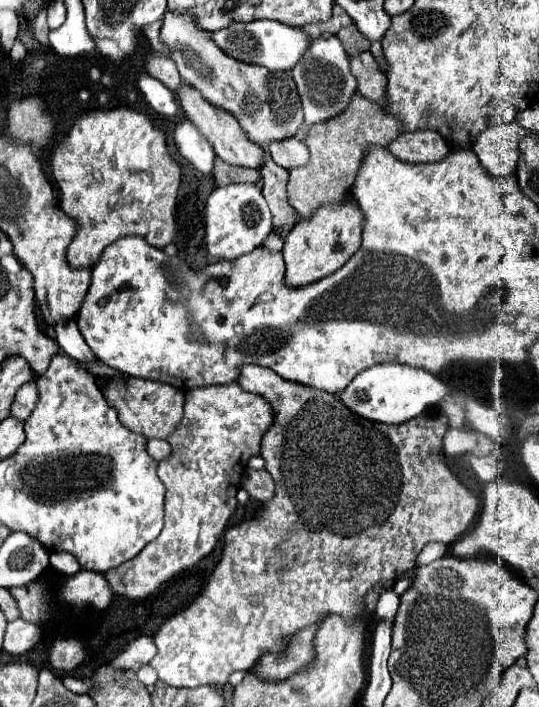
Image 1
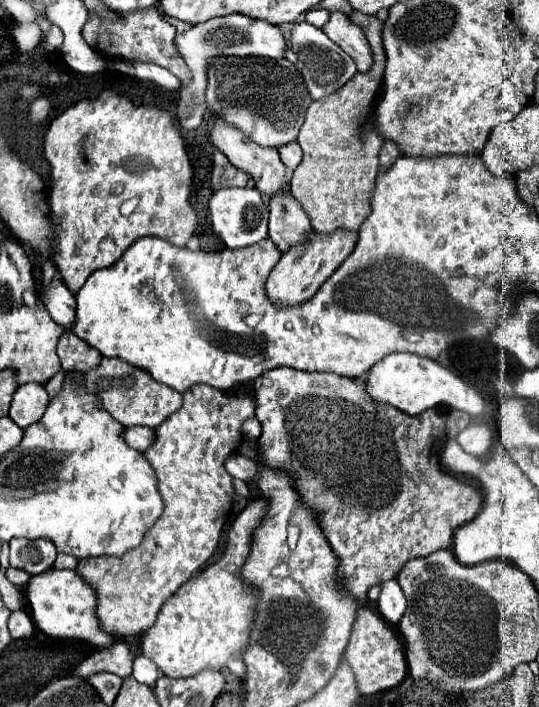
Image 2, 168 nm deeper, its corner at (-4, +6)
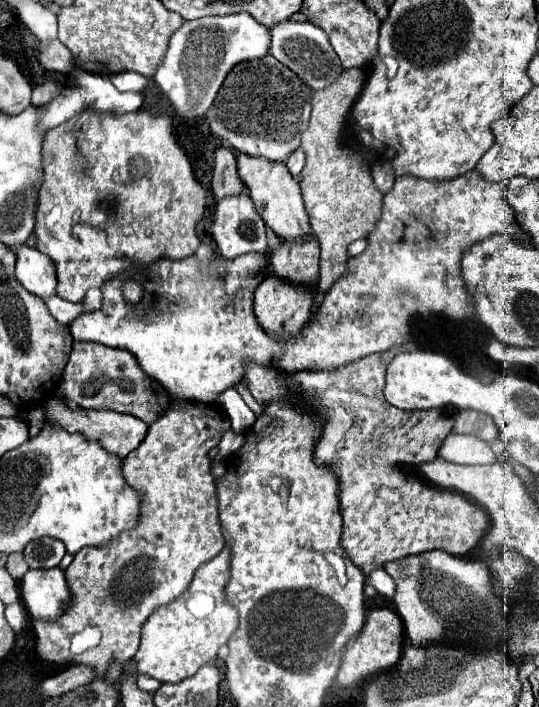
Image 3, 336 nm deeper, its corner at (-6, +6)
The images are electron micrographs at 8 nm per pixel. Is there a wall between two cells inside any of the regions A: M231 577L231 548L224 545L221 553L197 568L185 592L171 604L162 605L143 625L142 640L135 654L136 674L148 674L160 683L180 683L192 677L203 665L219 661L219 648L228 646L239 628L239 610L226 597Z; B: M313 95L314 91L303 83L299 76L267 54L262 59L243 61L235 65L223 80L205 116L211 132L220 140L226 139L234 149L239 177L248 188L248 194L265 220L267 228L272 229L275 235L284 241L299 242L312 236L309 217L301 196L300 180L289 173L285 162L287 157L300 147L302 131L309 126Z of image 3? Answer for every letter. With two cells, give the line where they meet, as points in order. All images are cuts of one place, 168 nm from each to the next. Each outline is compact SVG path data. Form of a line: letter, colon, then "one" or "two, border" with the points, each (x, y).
A: one
B: two, border (234, 150), (259, 156), (284, 162)

